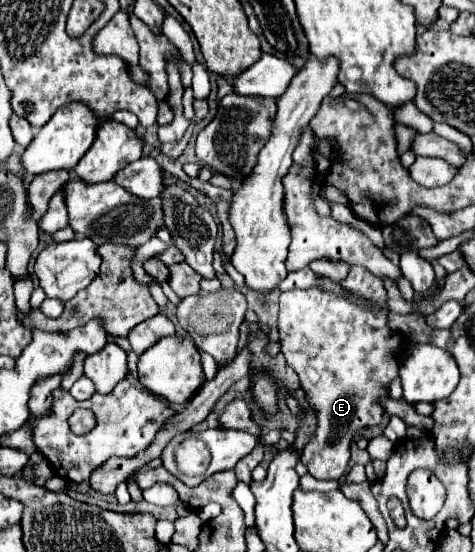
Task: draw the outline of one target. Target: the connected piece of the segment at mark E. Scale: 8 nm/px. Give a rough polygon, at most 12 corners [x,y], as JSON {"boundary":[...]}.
{"boundary":[[318,288],[280,294],[318,416],[300,462],[338,480],[382,420],[404,336]]}

